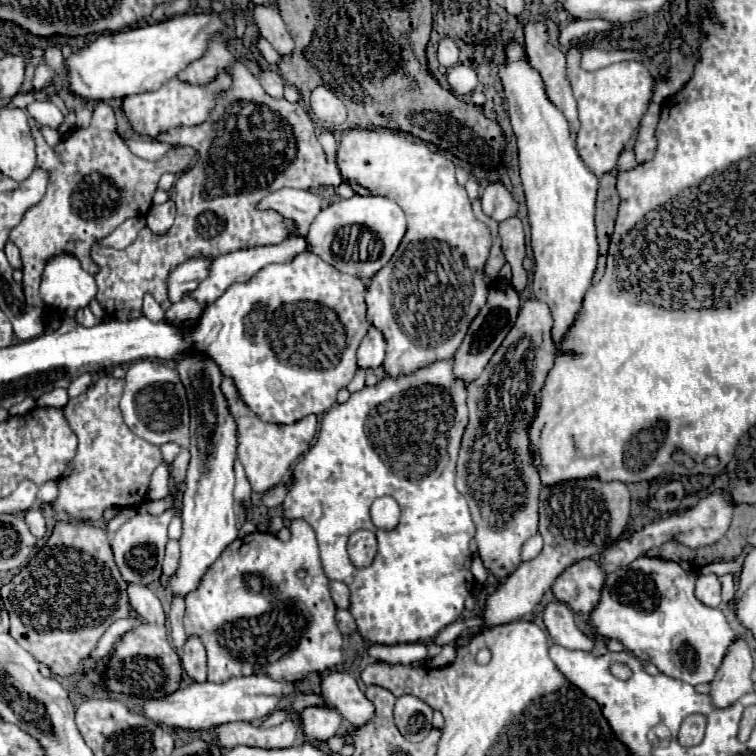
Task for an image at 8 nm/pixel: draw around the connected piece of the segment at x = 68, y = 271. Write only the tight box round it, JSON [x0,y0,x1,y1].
[40,254,96,314]

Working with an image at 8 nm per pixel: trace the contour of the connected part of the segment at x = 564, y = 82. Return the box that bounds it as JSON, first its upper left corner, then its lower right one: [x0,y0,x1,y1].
[524,22,578,132]

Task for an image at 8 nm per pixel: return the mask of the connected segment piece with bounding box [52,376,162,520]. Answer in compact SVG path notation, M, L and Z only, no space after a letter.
M102 376L84 394L70 398L70 404L64 406L64 418L68 420L68 426L72 428L72 432L76 432L76 436L78 436L78 452L72 458L72 462L68 464L66 474L58 482L60 496L52 506L56 510L62 508L64 512L68 512L70 516L74 516L78 520L100 520L104 508L108 508L108 506L140 506L140 502L144 502L144 498L146 498L154 468L158 464L162 464L160 448L138 438L124 424L122 412L118 408L122 390L124 390L124 380L118 380L112 376Z

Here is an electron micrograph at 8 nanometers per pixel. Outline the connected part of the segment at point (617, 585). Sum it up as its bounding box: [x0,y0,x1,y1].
[590,556,736,686]

